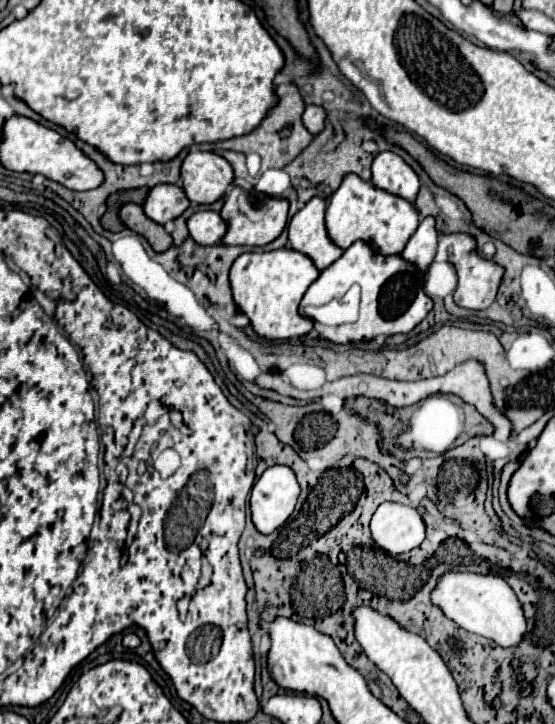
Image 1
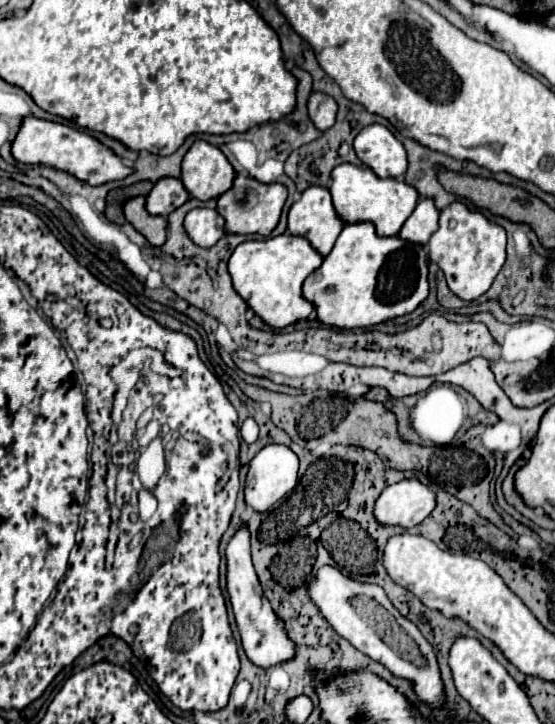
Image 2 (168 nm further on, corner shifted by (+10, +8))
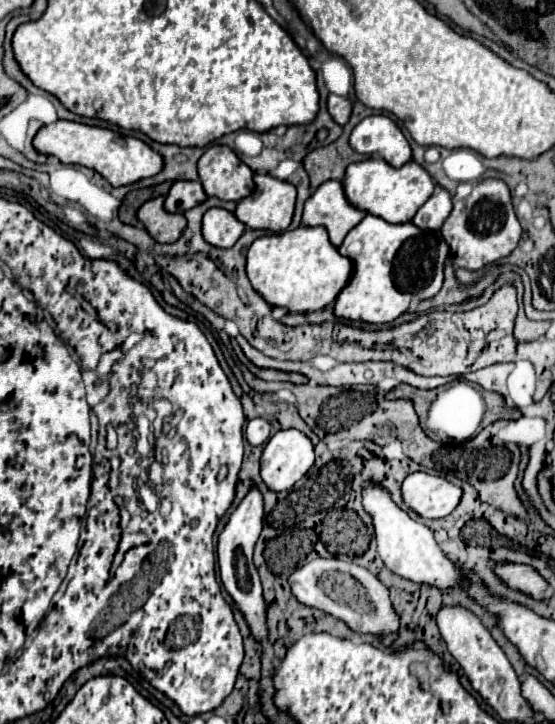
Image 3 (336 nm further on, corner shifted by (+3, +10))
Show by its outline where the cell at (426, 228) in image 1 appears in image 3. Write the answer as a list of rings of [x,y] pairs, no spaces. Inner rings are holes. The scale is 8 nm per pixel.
[[[436,188],[428,202],[416,212],[412,222],[416,222],[416,226],[420,226],[422,230],[440,230],[450,212],[452,212],[450,194],[444,188]]]

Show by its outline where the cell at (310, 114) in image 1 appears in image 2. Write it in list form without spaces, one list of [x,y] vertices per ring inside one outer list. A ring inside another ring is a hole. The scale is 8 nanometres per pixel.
[[[313,92],[309,98],[309,118],[319,130],[327,130],[335,124],[337,102],[323,92]]]

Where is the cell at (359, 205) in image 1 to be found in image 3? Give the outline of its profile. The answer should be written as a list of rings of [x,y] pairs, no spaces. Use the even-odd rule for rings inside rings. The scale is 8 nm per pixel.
[[[370,158],[370,160],[354,162],[352,166],[348,166],[342,184],[344,184],[346,198],[354,208],[364,210],[374,216],[380,216],[392,224],[410,222],[414,218],[414,214],[418,212],[418,208],[434,192],[434,182],[420,164],[408,162],[396,170],[380,158]]]

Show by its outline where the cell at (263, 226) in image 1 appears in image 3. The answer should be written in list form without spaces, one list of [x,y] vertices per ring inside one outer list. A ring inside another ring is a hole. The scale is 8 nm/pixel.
[[[256,174],[254,182],[256,190],[238,202],[234,216],[254,230],[284,232],[292,222],[296,188],[270,174]]]

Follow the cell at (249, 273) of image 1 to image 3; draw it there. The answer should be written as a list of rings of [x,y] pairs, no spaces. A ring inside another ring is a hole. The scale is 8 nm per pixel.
[[[300,226],[280,234],[260,236],[248,248],[246,274],[252,288],[270,304],[290,310],[292,314],[316,312],[334,302],[340,288],[350,280],[352,262],[338,254],[322,226]]]

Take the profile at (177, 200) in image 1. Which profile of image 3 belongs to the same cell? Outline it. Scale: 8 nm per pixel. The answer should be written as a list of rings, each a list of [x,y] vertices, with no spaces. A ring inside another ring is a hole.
[[[178,180],[172,184],[170,192],[164,200],[164,210],[168,212],[186,212],[200,202],[206,200],[206,194],[202,190],[202,184],[198,180]]]

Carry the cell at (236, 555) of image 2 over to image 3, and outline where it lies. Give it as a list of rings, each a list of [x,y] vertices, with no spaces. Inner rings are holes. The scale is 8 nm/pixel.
[[[250,490],[248,496],[240,502],[240,506],[232,512],[224,532],[218,538],[218,564],[220,564],[220,578],[226,588],[226,592],[236,602],[238,610],[242,612],[246,624],[250,626],[250,632],[256,642],[268,640],[268,624],[266,624],[266,602],[262,594],[262,582],[258,576],[258,570],[252,562],[254,544],[260,538],[262,532],[262,520],[264,520],[264,508],[262,508],[262,494],[258,490]]]

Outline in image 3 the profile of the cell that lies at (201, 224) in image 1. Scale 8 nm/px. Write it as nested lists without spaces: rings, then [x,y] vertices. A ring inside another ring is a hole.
[[[210,208],[202,218],[202,236],[208,244],[230,248],[244,232],[244,224],[224,208]]]

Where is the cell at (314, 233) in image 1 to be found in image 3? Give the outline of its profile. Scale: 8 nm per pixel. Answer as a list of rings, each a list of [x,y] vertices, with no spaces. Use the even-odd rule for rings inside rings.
[[[324,182],[304,204],[302,224],[304,226],[324,226],[328,230],[330,242],[338,248],[344,236],[366,216],[366,212],[354,208],[342,190],[342,182]]]

